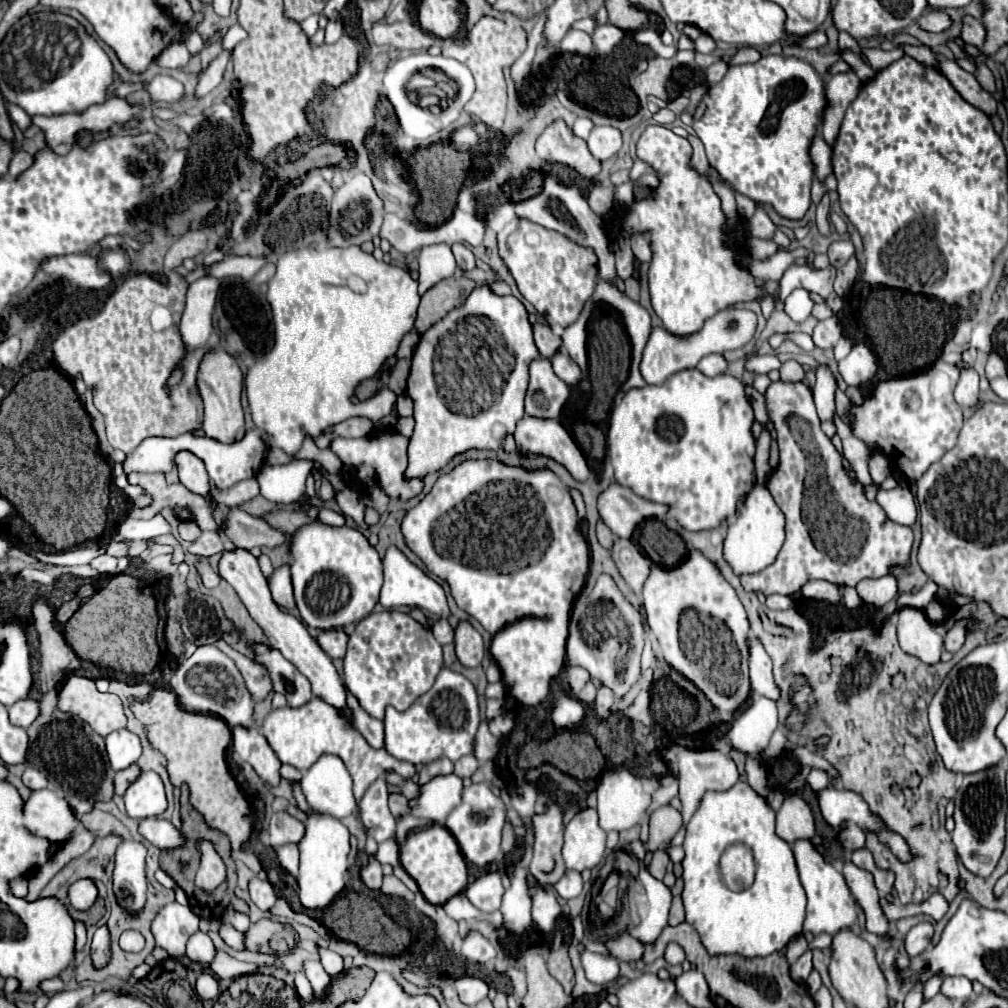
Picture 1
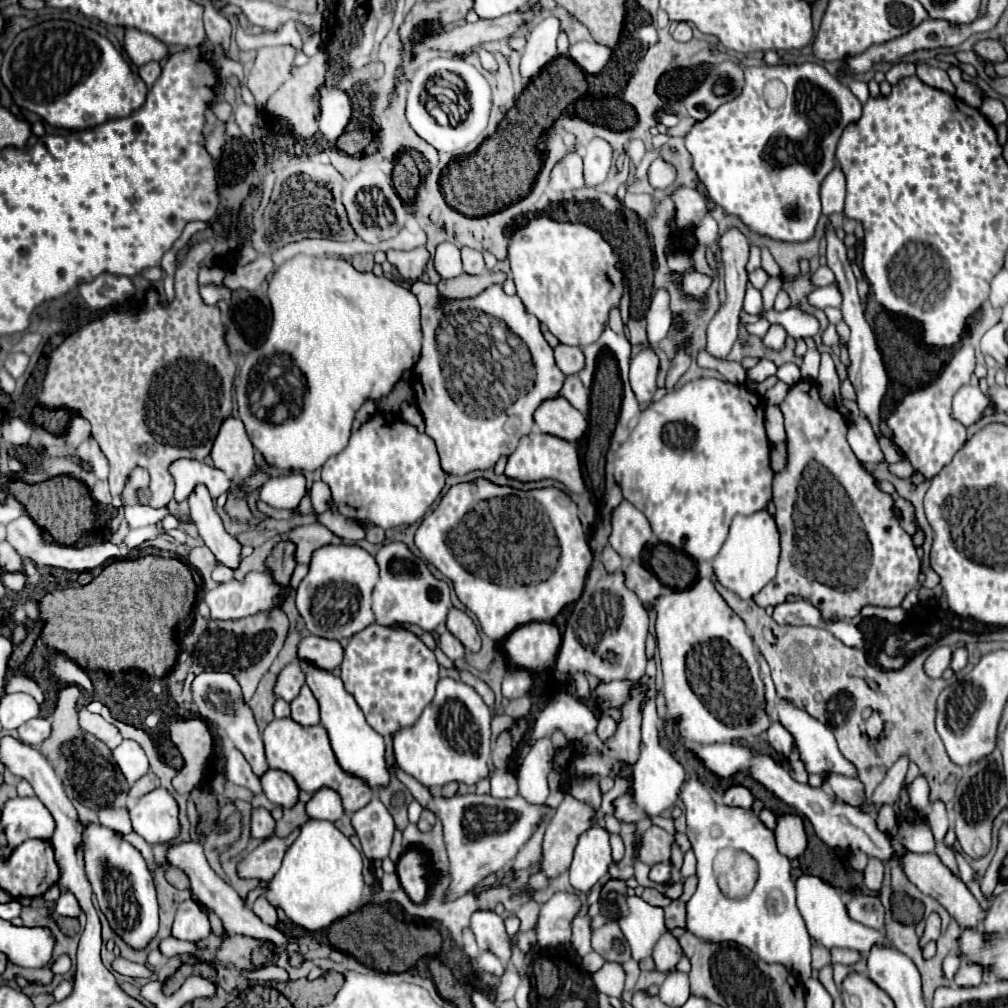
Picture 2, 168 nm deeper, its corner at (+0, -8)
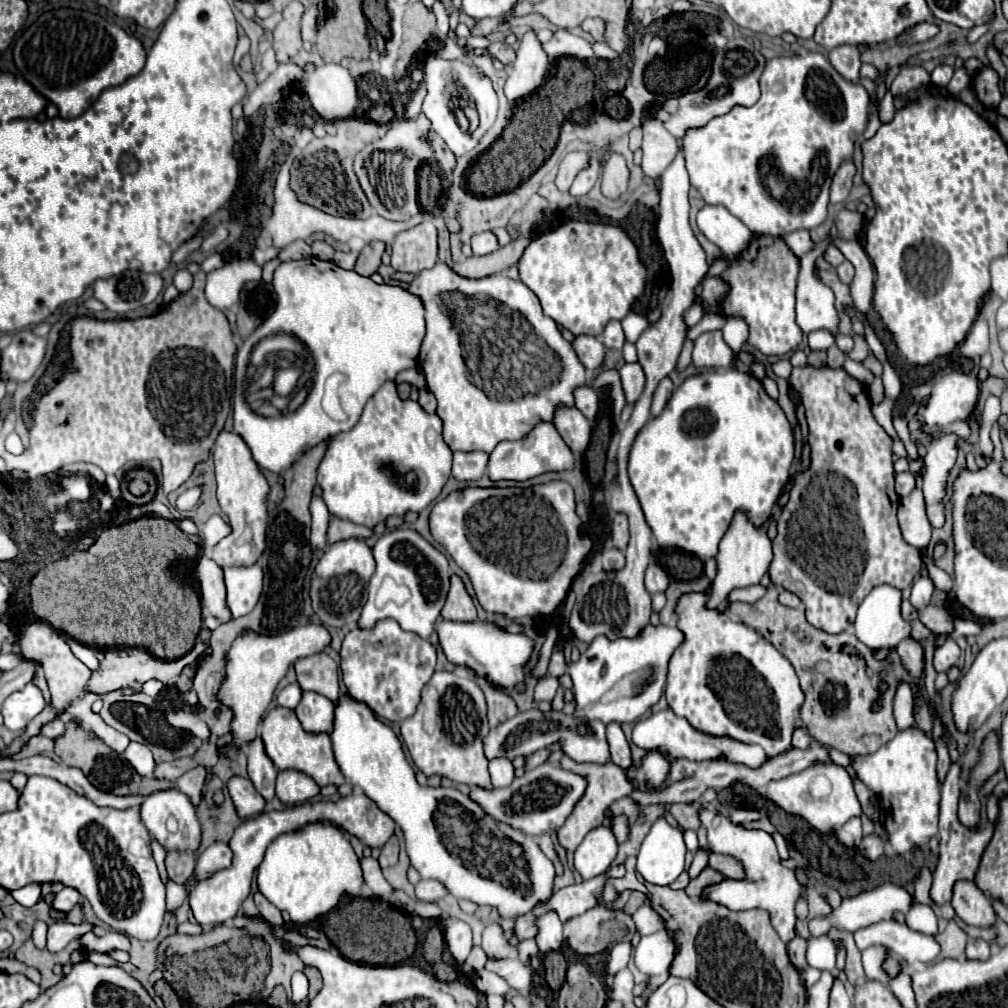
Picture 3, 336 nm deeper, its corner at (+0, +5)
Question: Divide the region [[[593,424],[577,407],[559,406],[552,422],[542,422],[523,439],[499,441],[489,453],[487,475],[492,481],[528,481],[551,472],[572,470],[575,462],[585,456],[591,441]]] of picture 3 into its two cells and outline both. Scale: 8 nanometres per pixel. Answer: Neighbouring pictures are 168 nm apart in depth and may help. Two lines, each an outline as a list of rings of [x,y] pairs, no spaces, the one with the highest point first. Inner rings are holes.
[[[559,406],[552,421],[575,458],[582,459],[591,441],[593,424],[584,417],[577,407]]]
[[[542,422],[523,439],[499,441],[489,453],[487,475],[492,481],[522,482],[542,473],[572,470],[577,460],[552,422]]]

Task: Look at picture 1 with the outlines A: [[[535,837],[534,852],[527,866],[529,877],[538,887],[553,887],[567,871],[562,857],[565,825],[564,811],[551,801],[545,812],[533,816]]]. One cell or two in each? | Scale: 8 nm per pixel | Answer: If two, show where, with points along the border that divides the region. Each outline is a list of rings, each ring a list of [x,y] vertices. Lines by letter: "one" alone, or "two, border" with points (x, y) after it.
A: one

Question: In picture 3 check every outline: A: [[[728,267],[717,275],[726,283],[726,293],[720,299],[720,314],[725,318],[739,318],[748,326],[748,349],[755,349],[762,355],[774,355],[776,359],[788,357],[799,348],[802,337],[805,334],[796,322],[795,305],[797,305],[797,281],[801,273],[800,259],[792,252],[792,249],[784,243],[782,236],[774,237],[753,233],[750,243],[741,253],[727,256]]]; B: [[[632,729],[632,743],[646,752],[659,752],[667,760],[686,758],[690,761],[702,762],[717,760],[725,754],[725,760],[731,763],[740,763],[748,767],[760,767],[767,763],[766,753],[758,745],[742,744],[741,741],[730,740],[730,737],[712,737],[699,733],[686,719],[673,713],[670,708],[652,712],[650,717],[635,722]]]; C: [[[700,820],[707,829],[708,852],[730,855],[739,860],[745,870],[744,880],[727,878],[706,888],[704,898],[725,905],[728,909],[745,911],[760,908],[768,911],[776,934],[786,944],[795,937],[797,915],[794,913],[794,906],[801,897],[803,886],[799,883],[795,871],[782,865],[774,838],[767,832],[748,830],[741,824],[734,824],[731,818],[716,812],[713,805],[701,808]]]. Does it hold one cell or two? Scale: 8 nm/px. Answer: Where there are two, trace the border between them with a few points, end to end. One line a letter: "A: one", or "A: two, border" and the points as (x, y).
A: one
B: one
C: one

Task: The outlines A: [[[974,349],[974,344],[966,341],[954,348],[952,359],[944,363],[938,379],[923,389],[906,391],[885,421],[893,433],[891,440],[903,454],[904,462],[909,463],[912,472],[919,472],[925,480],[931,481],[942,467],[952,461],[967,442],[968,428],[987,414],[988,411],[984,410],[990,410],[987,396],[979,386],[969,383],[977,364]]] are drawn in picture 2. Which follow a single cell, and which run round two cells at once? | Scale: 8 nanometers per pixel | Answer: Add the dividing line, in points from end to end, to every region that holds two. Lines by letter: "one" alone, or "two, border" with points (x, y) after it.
A: two, border (968, 383), (964, 384), (951, 399), (951, 414), (967, 428)

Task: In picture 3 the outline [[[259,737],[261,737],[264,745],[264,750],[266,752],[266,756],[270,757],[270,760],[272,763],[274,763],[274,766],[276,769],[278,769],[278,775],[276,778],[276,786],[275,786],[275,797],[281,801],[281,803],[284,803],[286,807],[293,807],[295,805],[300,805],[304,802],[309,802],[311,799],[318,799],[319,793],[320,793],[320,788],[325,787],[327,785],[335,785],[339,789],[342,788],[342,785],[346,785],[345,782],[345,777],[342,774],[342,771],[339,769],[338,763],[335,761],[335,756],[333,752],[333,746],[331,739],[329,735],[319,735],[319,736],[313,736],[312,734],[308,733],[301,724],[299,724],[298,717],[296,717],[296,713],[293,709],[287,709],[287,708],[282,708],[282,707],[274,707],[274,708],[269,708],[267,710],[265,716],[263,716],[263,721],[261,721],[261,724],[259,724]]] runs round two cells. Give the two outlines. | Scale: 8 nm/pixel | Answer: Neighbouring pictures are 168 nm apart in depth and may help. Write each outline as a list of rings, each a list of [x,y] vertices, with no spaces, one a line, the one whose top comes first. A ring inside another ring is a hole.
[[[269,708],[259,724],[259,737],[264,745],[266,756],[270,757],[278,771],[293,769],[309,775],[320,787],[335,785],[339,789],[346,785],[345,777],[335,761],[333,746],[329,735],[313,736],[301,724],[293,709]]]
[[[289,769],[278,772],[275,797],[288,808],[318,799],[320,788],[309,775]]]

